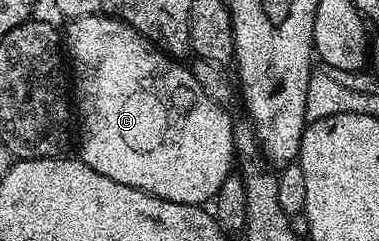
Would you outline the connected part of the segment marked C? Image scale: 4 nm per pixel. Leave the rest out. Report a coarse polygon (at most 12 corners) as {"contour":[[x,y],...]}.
{"contour":[[113,16],[64,28],[81,160],[213,201],[234,120]]}

